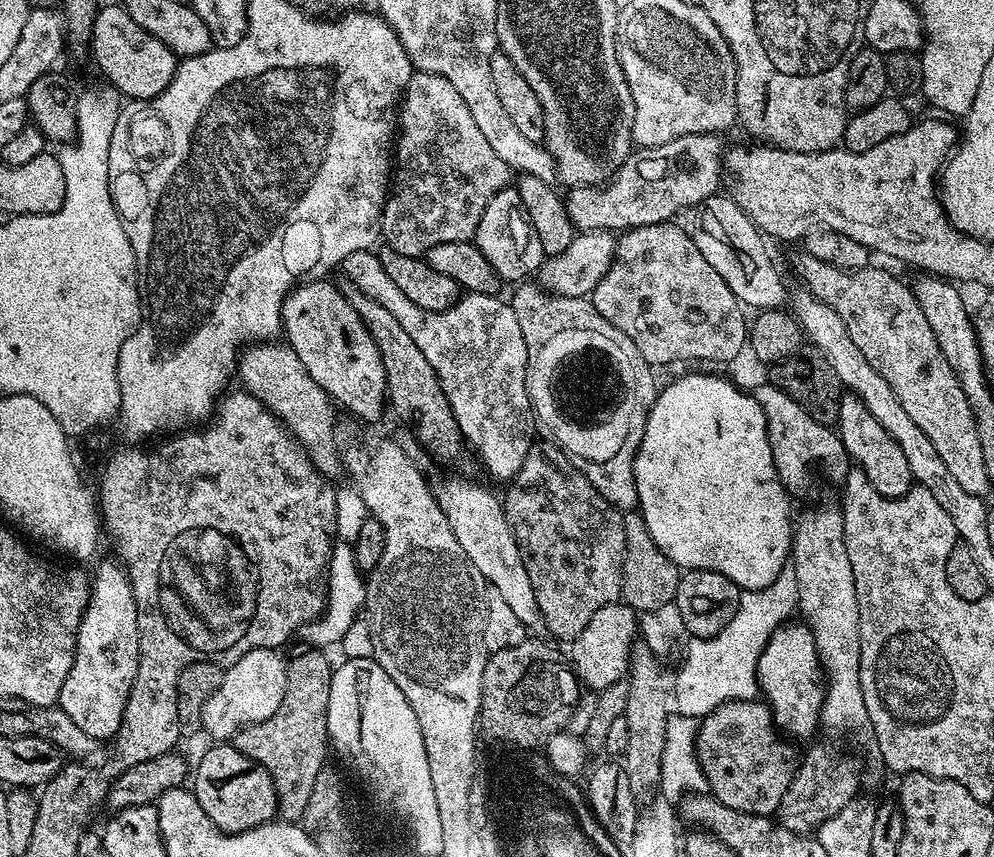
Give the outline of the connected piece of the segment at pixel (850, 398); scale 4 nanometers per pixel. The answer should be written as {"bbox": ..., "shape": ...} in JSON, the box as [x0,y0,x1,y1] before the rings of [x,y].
{"bbox":[835,391,913,500],"shape":[[[849,391],[841,395],[835,427],[839,431],[844,449],[848,451],[849,461],[863,470],[870,486],[874,486],[878,494],[893,500],[899,496],[905,496],[913,488],[910,462],[906,462],[906,454],[902,454],[902,446],[898,446],[898,442],[894,442],[894,438],[890,438],[890,434],[882,430],[878,418],[874,418],[874,414],[866,410],[862,398],[858,398]]]}

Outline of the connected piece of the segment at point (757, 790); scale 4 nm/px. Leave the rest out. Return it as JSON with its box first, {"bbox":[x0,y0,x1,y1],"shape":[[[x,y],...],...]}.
{"bbox":[696,699,794,817],"shape":[[[759,699],[728,700],[718,706],[699,721],[696,730],[696,753],[706,774],[708,792],[730,810],[766,817],[779,813],[794,771],[792,752],[784,743],[767,703]]]}

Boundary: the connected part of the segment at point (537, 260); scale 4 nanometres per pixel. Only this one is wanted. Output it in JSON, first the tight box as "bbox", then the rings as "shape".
{"bbox":[474,186,546,282],"shape":[[[512,186],[503,188],[501,192],[494,194],[494,198],[490,198],[490,206],[482,210],[482,222],[478,222],[474,242],[478,250],[486,254],[486,262],[494,266],[494,270],[504,282],[524,282],[535,277],[546,259],[538,242],[538,234],[534,226],[530,226],[530,218],[522,206],[522,198]]]}

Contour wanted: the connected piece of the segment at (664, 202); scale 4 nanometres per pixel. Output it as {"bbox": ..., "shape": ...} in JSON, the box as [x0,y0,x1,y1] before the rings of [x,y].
{"bbox":[564,132,726,234],"shape":[[[703,132],[679,136],[657,148],[640,148],[633,151],[628,161],[603,186],[578,186],[567,189],[564,205],[566,214],[570,214],[570,222],[576,227],[577,233],[620,234],[629,228],[671,221],[683,208],[695,209],[697,204],[721,191],[720,172],[722,176],[722,157],[726,148],[725,145],[720,145],[720,140],[719,135]]]}

